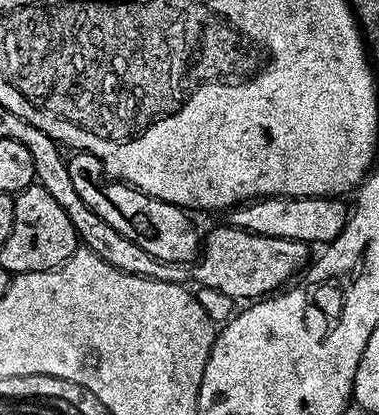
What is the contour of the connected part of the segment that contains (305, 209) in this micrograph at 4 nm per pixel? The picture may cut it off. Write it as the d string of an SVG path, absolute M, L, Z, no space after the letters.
M340 196L331 198L257 198L233 209L231 225L239 230L262 236L298 240L309 244L327 244L334 241L348 227L350 206Z

